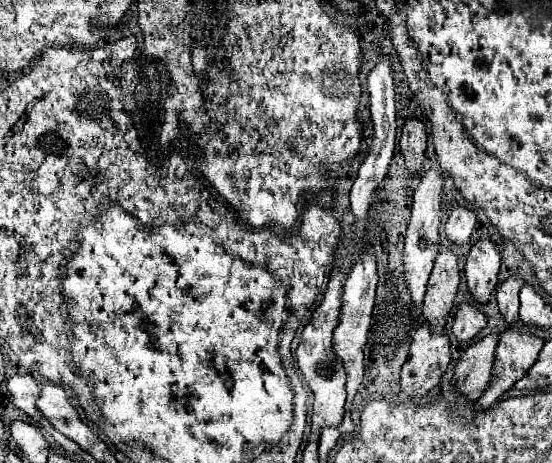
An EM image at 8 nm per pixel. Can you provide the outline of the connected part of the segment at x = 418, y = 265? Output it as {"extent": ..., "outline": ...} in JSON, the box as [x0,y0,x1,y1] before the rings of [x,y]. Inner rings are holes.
{"extent":[403,169,443,305],"outline":[[[435,169],[425,171],[421,177],[419,187],[413,195],[413,207],[411,207],[411,221],[405,235],[405,249],[403,249],[403,277],[407,283],[407,289],[411,293],[411,299],[421,305],[425,297],[427,279],[433,269],[433,261],[439,255],[439,223],[441,223],[441,187],[443,187],[443,175]]]}

